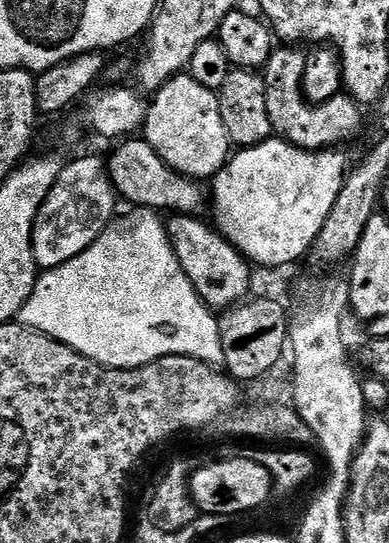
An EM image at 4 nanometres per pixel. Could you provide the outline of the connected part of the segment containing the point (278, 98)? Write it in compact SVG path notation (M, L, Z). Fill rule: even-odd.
M280 46L273 51L270 59L264 63L262 75L266 82L266 110L270 110L270 122L272 131L279 139L287 140L296 148L304 148L307 152L319 152L331 149L339 140L348 140L360 128L361 105L353 100L351 95L341 94L330 98L330 102L310 104L304 99L302 90L302 74L306 74L306 62L308 56L300 53L296 46Z

